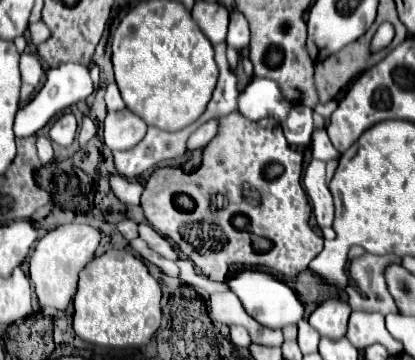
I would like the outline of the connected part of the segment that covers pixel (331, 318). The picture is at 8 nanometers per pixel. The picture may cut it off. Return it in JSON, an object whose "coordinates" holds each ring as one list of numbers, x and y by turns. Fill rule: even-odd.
{"coordinates":[[326,299,308,317,310,325,328,339,340,339,346,335,346,323,350,317,350,305,340,299]]}

